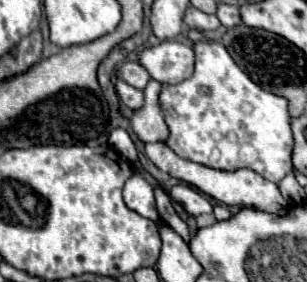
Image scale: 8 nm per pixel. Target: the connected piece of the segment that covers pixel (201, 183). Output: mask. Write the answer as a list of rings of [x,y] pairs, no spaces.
[[[148,143],[146,145],[146,155],[150,157],[150,161],[164,173],[180,179],[180,181],[186,181],[188,185],[194,185],[196,189],[200,189],[202,193],[214,197],[216,201],[220,203],[226,203],[226,205],[240,205],[240,207],[254,207],[254,209],[260,209],[260,211],[268,211],[268,213],[284,213],[286,211],[286,205],[288,201],[280,195],[278,191],[278,185],[264,179],[262,175],[258,175],[256,171],[250,171],[250,169],[238,169],[238,171],[218,171],[218,169],[212,169],[212,167],[206,167],[206,165],[200,165],[200,163],[194,163],[194,161],[186,161],[186,159],[180,159],[174,151],[170,151],[170,147],[166,147],[164,143]]]

